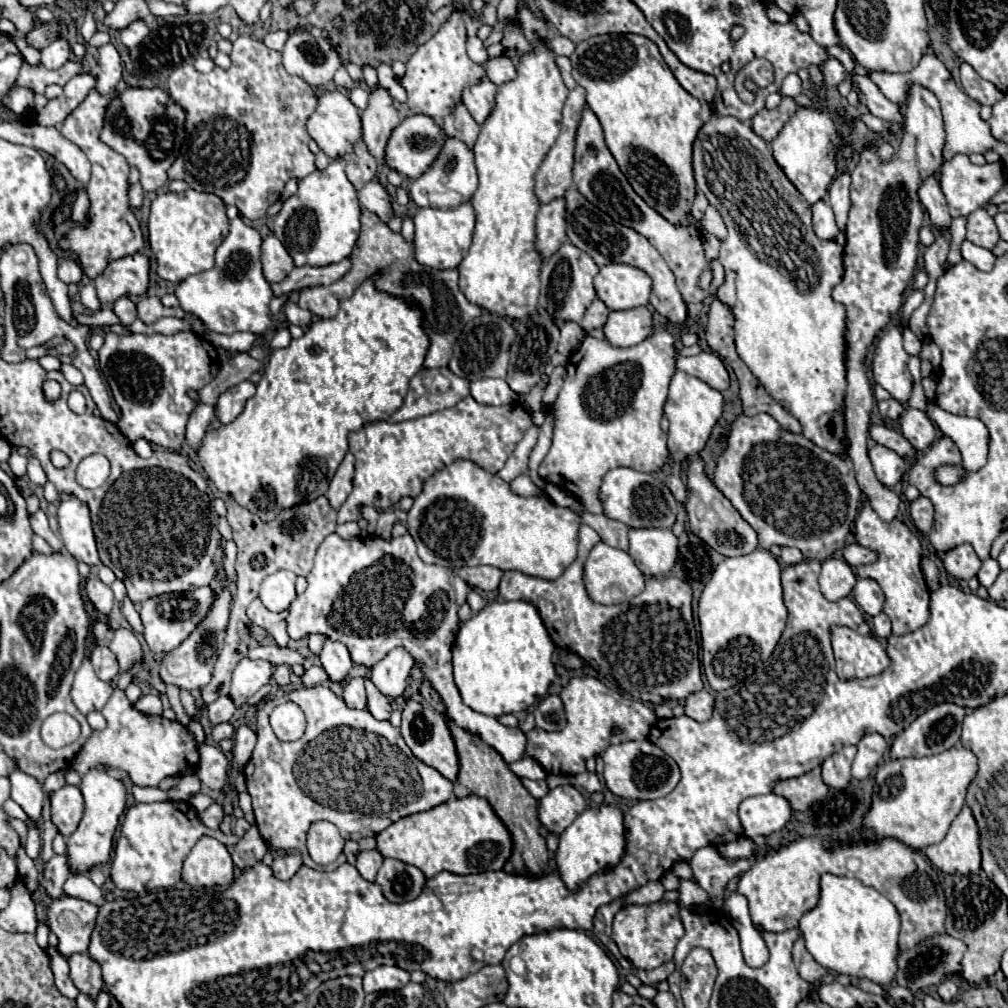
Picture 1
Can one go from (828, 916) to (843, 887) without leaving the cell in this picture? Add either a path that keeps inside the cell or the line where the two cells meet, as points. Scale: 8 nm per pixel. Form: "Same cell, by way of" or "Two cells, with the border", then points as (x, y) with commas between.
Same cell, by way of (829, 901)

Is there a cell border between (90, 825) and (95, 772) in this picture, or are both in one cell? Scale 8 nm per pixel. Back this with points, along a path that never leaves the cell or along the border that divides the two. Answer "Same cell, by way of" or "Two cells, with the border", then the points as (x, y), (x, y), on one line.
Same cell, by way of (92, 800)

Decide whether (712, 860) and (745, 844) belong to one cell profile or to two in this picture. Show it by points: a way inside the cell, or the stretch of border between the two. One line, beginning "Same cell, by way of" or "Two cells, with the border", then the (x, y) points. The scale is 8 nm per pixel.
Two cells, with the border (717, 846), (718, 851), (722, 853), (722, 855), (725, 855), (726, 857), (731, 857), (732, 859), (751, 857), (752, 855), (755, 855), (759, 852)

